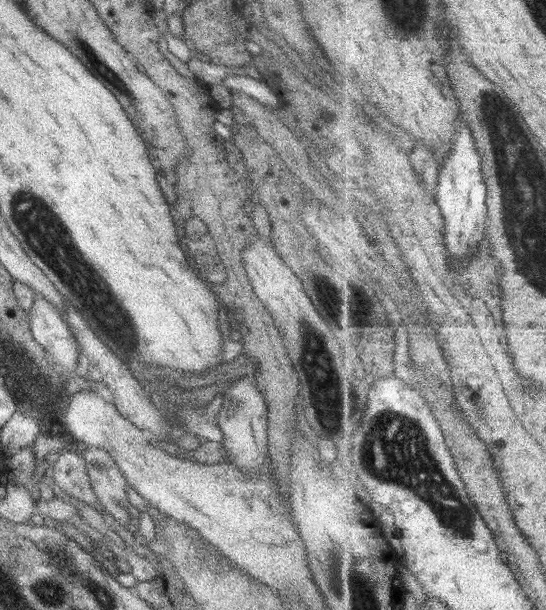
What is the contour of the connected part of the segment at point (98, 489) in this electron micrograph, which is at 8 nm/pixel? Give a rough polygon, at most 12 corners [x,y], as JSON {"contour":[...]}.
{"contour":[[82,447],[93,494],[129,528],[128,484],[106,451]]}

